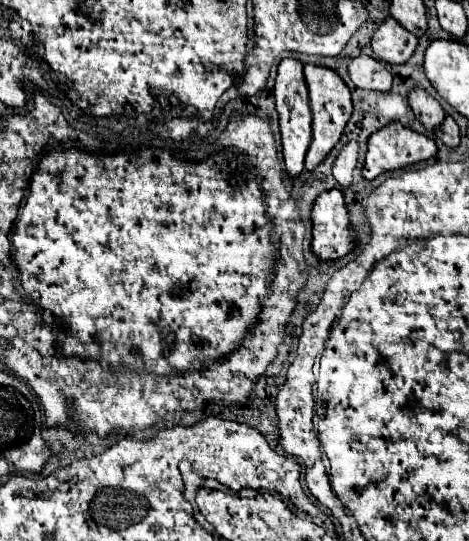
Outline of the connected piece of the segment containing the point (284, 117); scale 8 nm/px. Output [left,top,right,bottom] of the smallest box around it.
[273,58,311,178]

